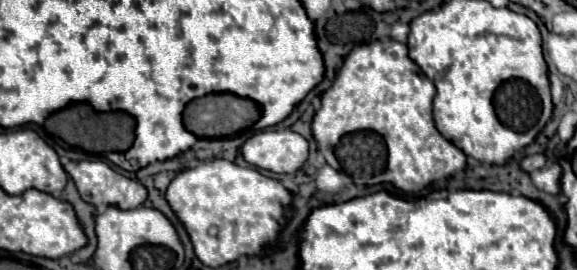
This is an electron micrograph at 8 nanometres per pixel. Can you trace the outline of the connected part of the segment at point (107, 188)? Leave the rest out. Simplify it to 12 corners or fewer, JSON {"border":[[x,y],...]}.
{"border":[[101,160],[69,162],[81,198],[93,206],[139,208],[147,188]]}

